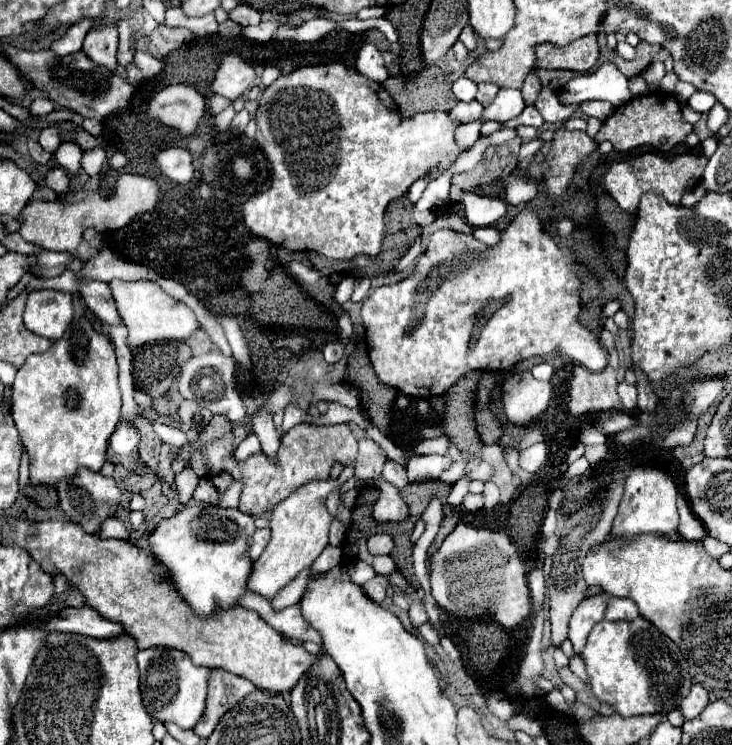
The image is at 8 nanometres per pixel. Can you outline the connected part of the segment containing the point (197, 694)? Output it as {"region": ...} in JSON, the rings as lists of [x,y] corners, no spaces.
{"region":[[[152,647],[138,651],[136,655],[140,667],[140,691],[146,711],[152,719],[160,723],[174,723],[180,729],[194,729],[202,719],[204,699],[206,699],[206,679],[210,669],[192,665],[190,657],[182,651]]]}

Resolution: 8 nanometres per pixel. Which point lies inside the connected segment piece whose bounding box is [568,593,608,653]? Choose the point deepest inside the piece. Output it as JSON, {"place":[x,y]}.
{"place":[589,612]}

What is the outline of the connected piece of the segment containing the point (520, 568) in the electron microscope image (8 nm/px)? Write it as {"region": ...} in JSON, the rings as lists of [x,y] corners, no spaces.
{"region":[[[458,523],[456,529],[444,539],[442,547],[430,557],[430,585],[432,595],[440,607],[450,613],[464,617],[492,615],[506,629],[522,623],[530,613],[530,591],[526,585],[526,569],[520,561],[516,547],[510,543],[510,537],[504,531],[492,531],[474,527],[470,523]]]}

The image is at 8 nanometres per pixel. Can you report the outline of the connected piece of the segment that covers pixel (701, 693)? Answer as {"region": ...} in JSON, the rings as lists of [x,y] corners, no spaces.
{"region":[[[694,683],[692,689],[690,689],[690,695],[682,699],[682,703],[680,703],[680,711],[684,713],[686,719],[694,719],[702,709],[706,709],[708,703],[710,703],[710,699],[708,699],[708,691],[706,691],[702,685]]]}

